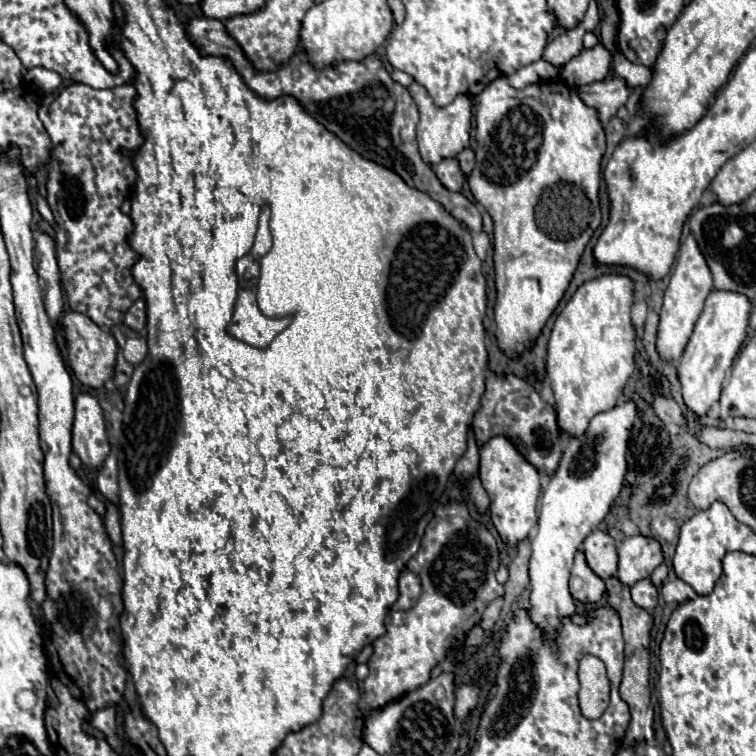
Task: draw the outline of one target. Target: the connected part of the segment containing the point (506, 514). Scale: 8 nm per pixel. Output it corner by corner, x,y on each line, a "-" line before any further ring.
496,435
480,447
480,481
490,497
490,517
502,541
516,547
536,525
536,503
540,495
540,477
536,467
516,449
506,435

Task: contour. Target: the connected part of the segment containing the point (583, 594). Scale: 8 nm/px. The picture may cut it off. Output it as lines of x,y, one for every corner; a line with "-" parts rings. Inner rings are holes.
578,551
574,557
574,567
572,567
572,575
570,575
572,597
588,607
596,607
602,603
604,591
606,591
604,581
600,577
596,577
592,573
592,569
588,569
588,565
584,561
584,553

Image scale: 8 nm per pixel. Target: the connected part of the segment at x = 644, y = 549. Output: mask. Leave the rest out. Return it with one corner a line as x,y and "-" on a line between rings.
636,535
618,545
618,573
620,583
632,587
634,583
648,579
652,571
662,563
662,549
658,541

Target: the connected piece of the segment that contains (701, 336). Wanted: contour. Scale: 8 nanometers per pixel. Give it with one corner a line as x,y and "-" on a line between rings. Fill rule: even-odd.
712,291
708,295
708,299
704,303
704,311
696,321
694,333
692,333
692,337
682,353
682,361
678,365
678,381
680,381
682,399
696,417
708,415
710,407
720,399
726,369
732,367
734,357
738,355
738,351
746,339
750,309
752,309
752,303
748,301
748,297
744,297
740,293

